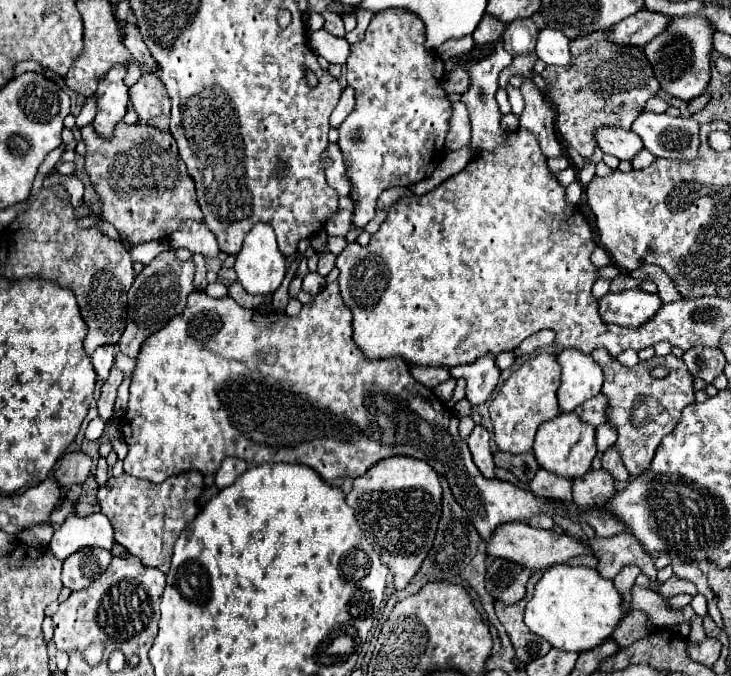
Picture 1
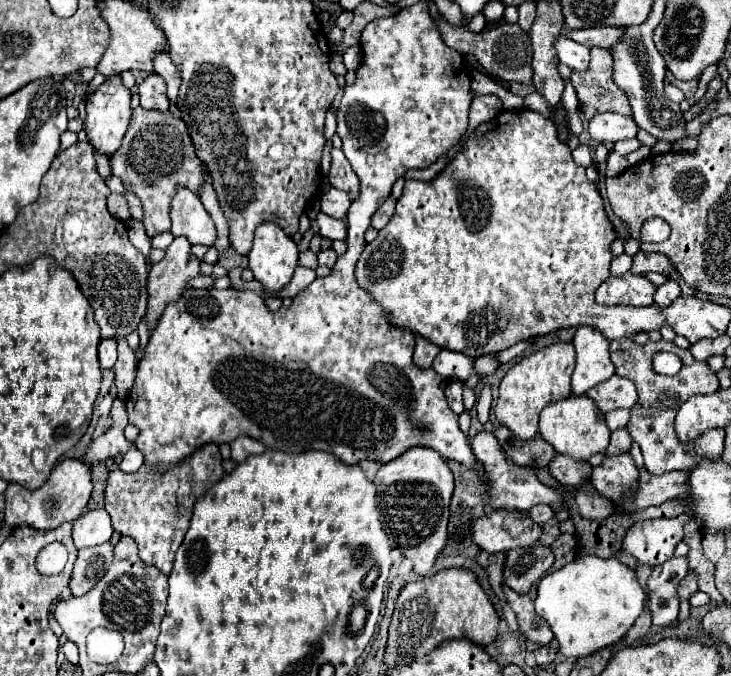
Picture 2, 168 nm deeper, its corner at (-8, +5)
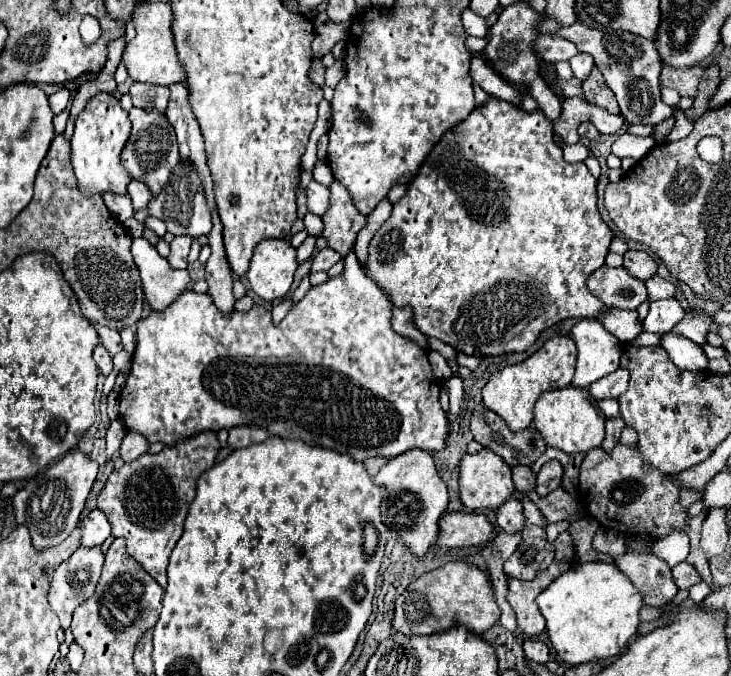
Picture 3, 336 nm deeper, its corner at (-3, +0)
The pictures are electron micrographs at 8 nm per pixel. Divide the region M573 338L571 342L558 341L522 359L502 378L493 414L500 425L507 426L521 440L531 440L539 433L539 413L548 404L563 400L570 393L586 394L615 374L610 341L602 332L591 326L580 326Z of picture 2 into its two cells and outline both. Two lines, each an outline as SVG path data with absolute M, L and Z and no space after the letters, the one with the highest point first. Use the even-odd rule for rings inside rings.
M580 326L573 338L571 344L576 349L576 361L571 390L580 396L612 377L615 366L611 359L610 341L597 328Z
M558 341L551 346L547 346L533 353L530 357L522 359L522 361L514 364L506 375L502 378L498 386L498 402L494 406L494 413L500 425L507 426L514 435L521 440L531 440L533 436L539 433L539 413L548 406L558 400L567 398L572 393L571 376L574 372L576 361L576 349L571 342Z

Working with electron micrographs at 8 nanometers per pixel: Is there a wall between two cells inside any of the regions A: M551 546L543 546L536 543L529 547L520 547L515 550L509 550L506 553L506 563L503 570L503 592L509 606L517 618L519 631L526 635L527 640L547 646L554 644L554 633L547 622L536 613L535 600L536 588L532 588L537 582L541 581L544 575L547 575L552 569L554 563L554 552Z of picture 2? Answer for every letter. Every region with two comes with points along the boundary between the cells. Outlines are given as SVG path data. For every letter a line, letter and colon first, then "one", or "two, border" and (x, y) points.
A: two, border (503, 583), (520, 593), (526, 593), (532, 588)

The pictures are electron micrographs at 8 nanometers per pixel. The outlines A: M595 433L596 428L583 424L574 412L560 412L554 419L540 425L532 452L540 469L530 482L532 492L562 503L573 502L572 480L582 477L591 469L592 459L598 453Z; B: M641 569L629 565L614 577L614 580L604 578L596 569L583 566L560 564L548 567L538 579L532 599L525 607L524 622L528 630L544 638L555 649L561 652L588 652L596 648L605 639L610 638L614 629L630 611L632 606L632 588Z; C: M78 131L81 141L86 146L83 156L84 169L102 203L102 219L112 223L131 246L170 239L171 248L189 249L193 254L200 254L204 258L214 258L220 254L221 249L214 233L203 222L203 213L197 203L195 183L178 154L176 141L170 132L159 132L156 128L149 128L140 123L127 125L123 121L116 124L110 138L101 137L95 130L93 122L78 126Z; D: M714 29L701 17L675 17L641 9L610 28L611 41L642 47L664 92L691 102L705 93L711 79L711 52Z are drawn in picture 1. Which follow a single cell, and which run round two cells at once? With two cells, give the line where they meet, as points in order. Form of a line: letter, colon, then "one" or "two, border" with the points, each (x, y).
A: two, border (540, 468), (542, 467), (557, 476), (564, 476), (571, 480)
B: two, border (613, 580), (613, 585), (621, 597), (620, 607), (624, 614)
C: two, border (202, 222), (197, 220), (185, 221), (170, 236), (170, 239)
D: two, border (671, 18), (670, 23), (664, 30), (642, 47)

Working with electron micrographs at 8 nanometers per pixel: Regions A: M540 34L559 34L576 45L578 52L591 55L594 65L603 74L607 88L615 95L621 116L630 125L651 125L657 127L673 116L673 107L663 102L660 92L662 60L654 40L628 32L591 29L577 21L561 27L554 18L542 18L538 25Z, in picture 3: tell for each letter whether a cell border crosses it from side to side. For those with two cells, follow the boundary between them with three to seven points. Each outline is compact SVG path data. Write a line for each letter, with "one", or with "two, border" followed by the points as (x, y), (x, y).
A: one

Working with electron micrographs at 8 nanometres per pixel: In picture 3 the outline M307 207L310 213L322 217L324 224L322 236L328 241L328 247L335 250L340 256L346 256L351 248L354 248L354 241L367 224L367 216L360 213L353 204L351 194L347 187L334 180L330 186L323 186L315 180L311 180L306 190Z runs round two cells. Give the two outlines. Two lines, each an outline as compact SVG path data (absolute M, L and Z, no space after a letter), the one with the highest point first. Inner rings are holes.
M311 180L306 194L309 212L323 218L323 214L327 213L328 206L330 206L329 186L323 186L317 181Z
M332 181L329 190L330 206L327 213L323 214L322 236L328 241L328 247L340 256L346 256L354 248L359 231L367 224L367 216L355 207L347 187L340 182Z

